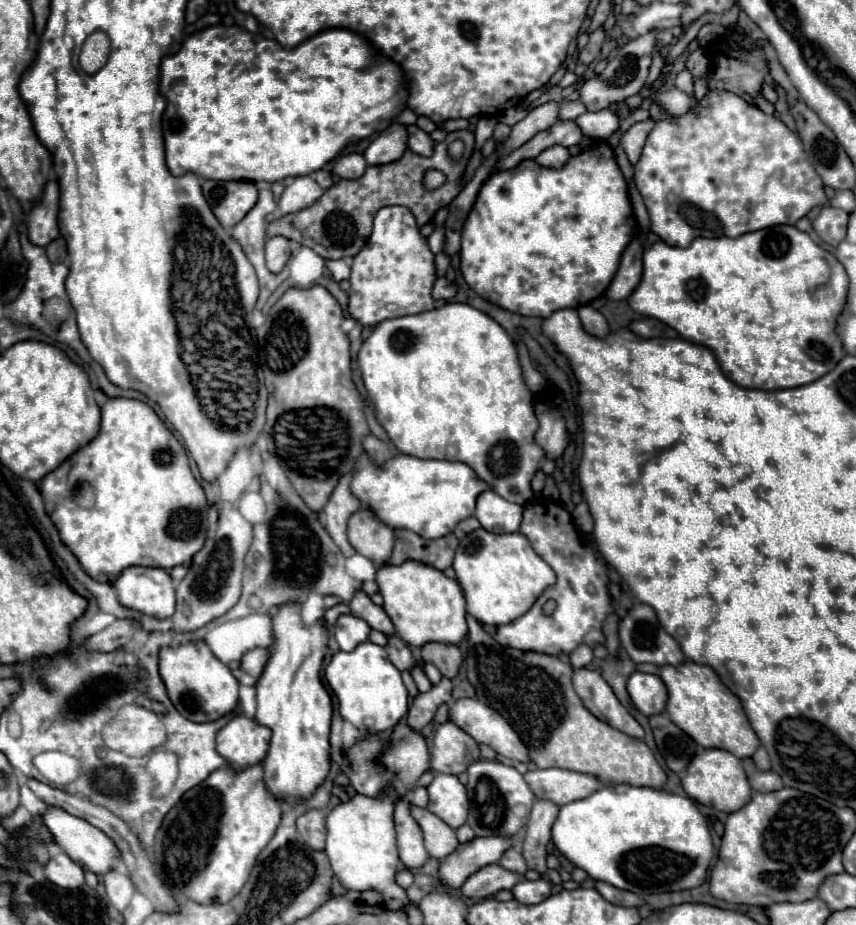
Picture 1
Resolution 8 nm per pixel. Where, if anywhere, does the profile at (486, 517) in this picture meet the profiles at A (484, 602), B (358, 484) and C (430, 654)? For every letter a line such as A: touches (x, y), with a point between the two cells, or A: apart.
A: touches (497, 532)
B: touches (477, 500)
C: apart

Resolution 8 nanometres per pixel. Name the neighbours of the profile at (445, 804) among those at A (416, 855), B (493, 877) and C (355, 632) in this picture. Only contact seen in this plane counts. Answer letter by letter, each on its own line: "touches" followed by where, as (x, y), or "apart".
A: apart
B: apart
C: apart

